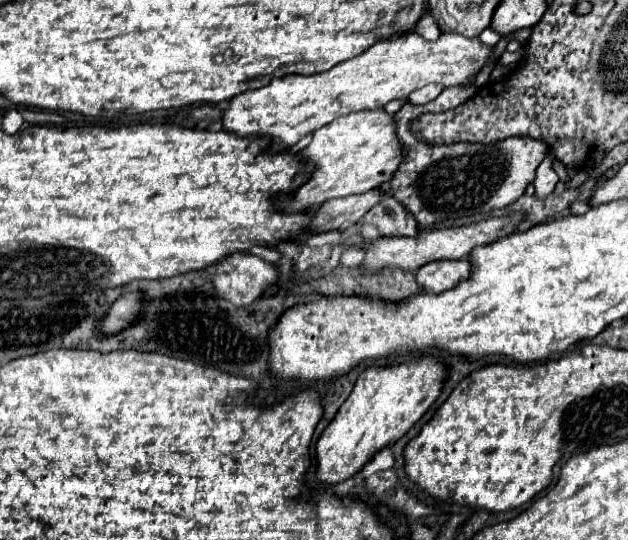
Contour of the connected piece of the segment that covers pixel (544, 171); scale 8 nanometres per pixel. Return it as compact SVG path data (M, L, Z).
M549 150L549 152L547 152L547 158L539 164L539 168L537 168L537 172L535 172L533 188L535 188L535 196L537 196L537 198L549 196L549 194L555 190L555 184L559 182L559 176L557 176L555 170L551 168L551 160L553 160L553 152Z

